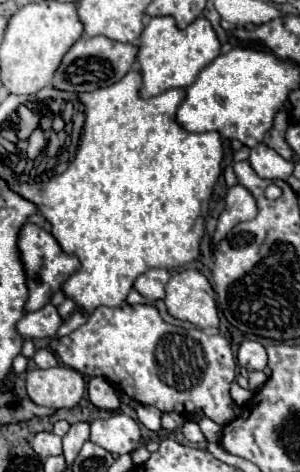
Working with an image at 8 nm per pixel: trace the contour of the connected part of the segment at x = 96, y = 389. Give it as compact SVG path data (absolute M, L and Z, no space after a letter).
M91 378L89 384L87 384L87 392L89 392L89 400L101 408L101 410L109 410L109 412L115 412L119 410L119 398L115 394L115 388L113 384L107 380L107 378Z

